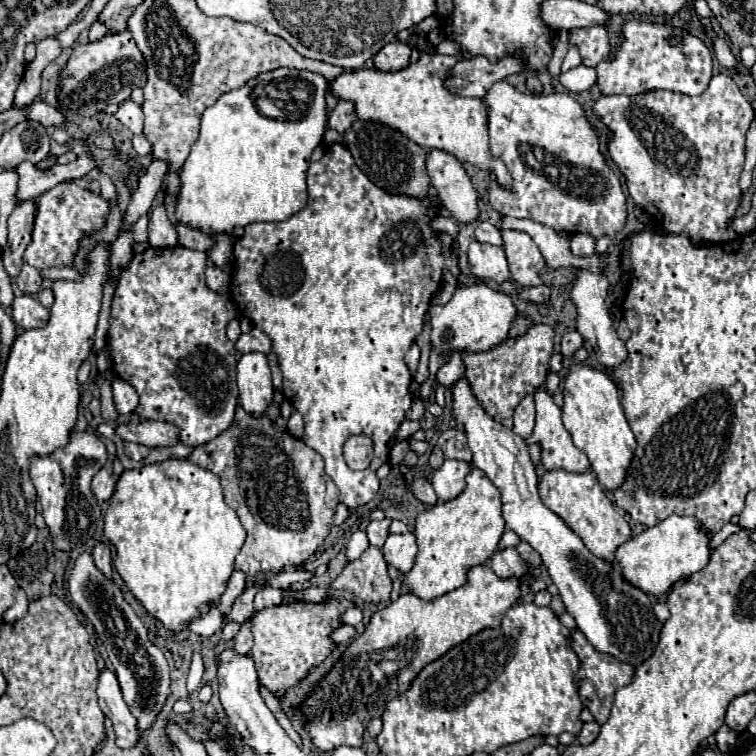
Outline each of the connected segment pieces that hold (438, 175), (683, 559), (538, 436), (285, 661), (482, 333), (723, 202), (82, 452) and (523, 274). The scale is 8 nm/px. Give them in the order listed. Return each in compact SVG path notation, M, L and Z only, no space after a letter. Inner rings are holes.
M431 150L427 156L427 172L451 218L459 224L475 222L479 216L477 192L463 164L449 152Z
M671 514L657 526L647 528L643 534L633 536L629 542L619 546L615 556L625 580L629 580L633 586L641 588L647 594L661 596L681 578L687 578L707 566L711 556L709 542L711 534L701 528L695 516Z
M545 384L539 386L533 394L537 406L537 422L533 434L527 442L539 442L543 448L541 462L545 470L565 470L565 472L587 472L587 456L575 448L571 434L563 426L561 408L551 400Z
M327 598L319 604L313 602L291 602L265 608L253 618L253 658L259 670L261 684L277 696L285 696L289 688L297 686L311 670L315 670L335 648L331 640L333 630L341 626L341 614L347 608L353 608L355 602Z
M483 284L457 286L453 298L445 306L429 306L431 314L431 358L429 358L429 380L420 388L419 397L424 402L430 397L435 382L435 374L443 362L449 358L449 350L473 350L485 352L501 344L507 338L507 332L515 320L515 304L511 296L491 290ZM430 386L430 389L428 388Z
M727 72L713 76L709 88L701 96L685 96L667 90L653 90L637 96L615 94L601 96L593 110L601 122L613 130L609 154L625 174L631 198L645 214L665 232L685 234L695 242L727 242L735 238L729 226L741 204L739 176L745 162L745 134L755 112Z
M73 432L65 448L55 450L47 458L33 456L31 480L37 488L37 498L43 504L43 518L51 530L51 540L57 550L75 550L83 546L95 534L101 508L91 492L91 478L105 466L107 448L95 434Z
M501 230L503 248L511 268L511 278L523 286L539 286L545 258L529 234L517 230Z

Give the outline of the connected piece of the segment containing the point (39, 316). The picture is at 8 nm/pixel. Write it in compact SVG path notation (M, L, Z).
M21 294L15 298L11 314L15 324L25 330L43 328L43 324L47 324L49 320L49 310L41 306L35 296L29 296L29 294Z

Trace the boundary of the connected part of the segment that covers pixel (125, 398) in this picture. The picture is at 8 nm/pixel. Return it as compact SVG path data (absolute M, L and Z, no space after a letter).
M115 378L113 380L113 400L115 400L115 408L119 414L131 414L135 406L139 404L139 394L135 392L131 384Z

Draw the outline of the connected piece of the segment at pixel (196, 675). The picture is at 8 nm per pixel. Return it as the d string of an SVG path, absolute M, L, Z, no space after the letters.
M198 653L192 654L192 660L190 670L187 676L187 690L189 693L193 693L199 690L201 686L201 680L204 673L204 665L201 656Z

